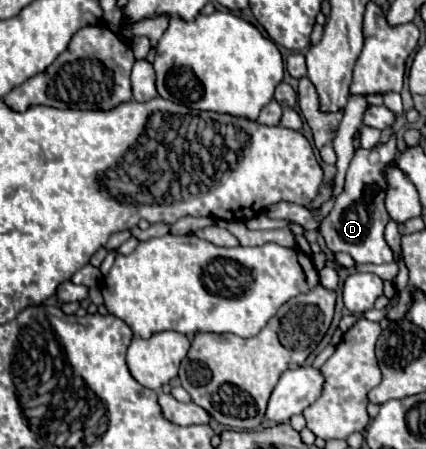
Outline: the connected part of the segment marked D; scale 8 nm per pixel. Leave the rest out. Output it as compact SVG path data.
M390 139L388 143L382 143L382 147L378 149L358 149L354 153L346 173L344 191L336 197L330 215L320 223L320 233L326 239L328 249L332 249L334 253L344 251L352 255L356 263L380 265L394 261L394 253L384 237L386 223L390 221L390 215L384 205L386 189L388 189L386 169L392 167L394 163L394 151L396 151L396 141Z

